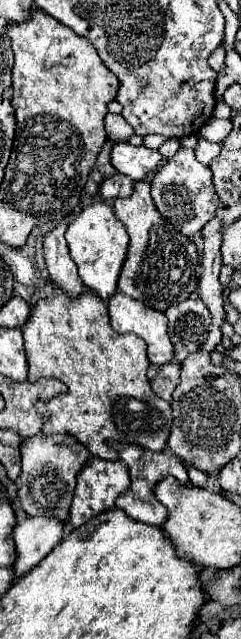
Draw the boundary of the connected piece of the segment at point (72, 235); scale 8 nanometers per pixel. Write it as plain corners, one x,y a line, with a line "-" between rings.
91,202
81,210
81,214
69,224
67,228
67,244
73,262
79,268
79,276
83,284
95,292
103,302
107,302
115,290
117,290
117,276
121,270
121,264
125,260
127,250
127,232
125,226
117,220
111,204
107,202

